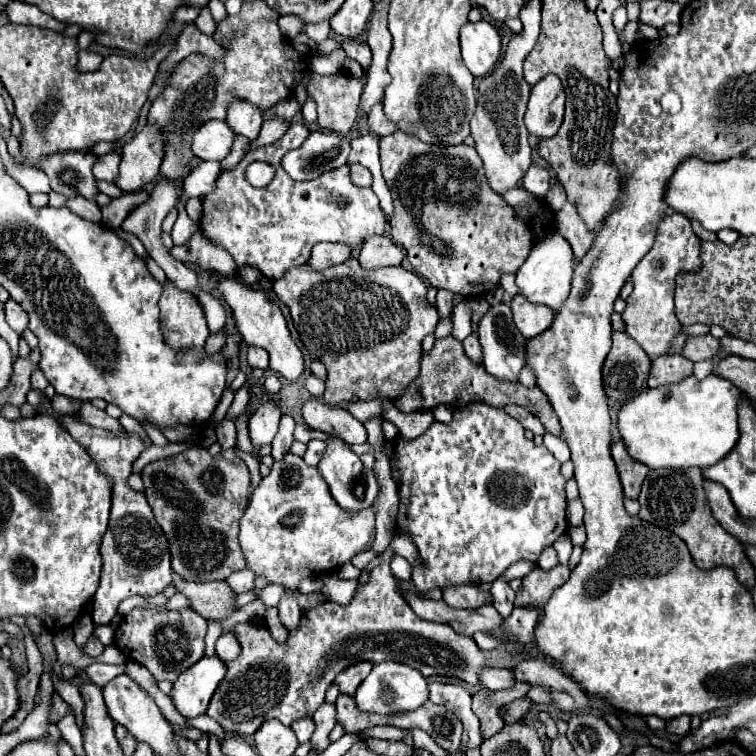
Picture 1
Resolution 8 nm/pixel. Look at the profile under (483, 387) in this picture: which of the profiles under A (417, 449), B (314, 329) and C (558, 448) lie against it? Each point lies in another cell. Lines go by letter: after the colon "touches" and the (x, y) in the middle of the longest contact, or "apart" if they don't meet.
A: touches (479, 402)
B: touches (412, 381)
C: touches (554, 434)

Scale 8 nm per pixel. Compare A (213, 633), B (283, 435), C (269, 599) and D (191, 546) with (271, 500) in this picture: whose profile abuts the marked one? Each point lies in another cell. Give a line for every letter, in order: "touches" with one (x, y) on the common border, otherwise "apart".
A: apart
B: touches (282, 457)
C: touches (278, 584)
D: touches (238, 535)

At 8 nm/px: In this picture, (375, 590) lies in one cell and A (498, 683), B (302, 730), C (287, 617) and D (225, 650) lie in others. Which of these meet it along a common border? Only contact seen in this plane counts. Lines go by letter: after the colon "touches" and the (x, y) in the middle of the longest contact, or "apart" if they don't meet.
A: touches (479, 675)
B: touches (300, 718)
C: touches (298, 623)
D: touches (239, 647)

